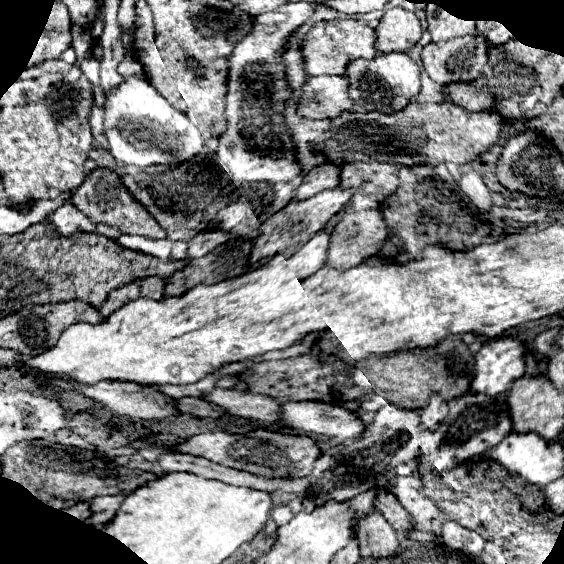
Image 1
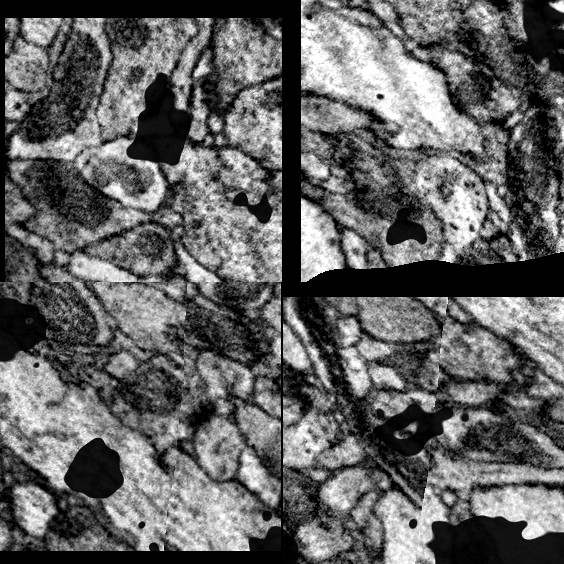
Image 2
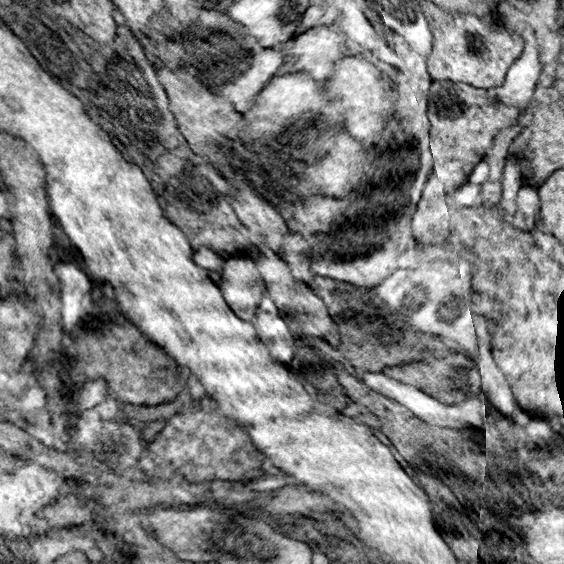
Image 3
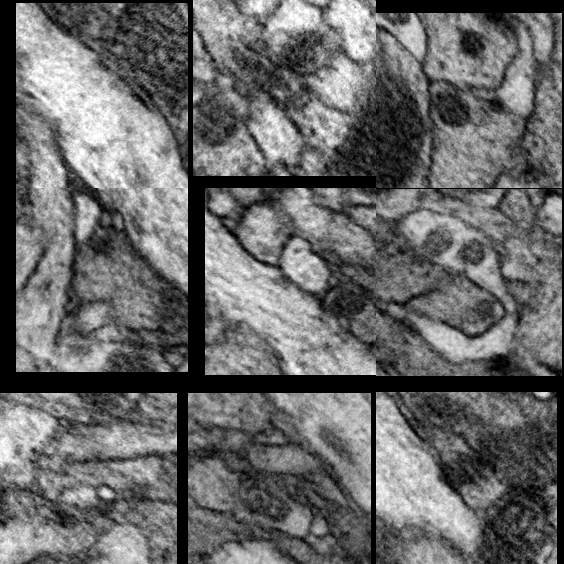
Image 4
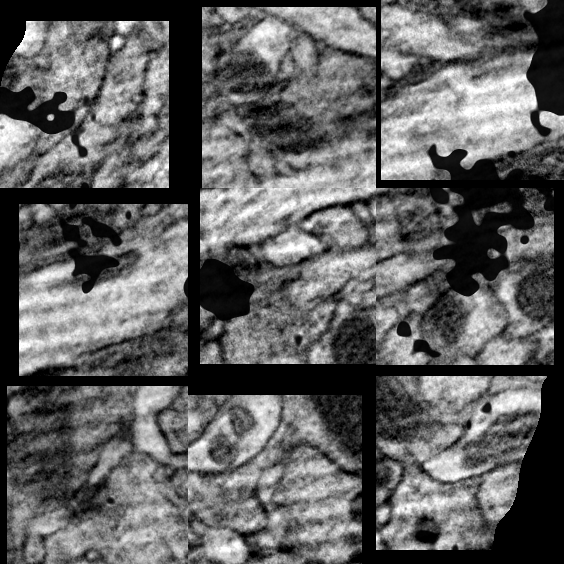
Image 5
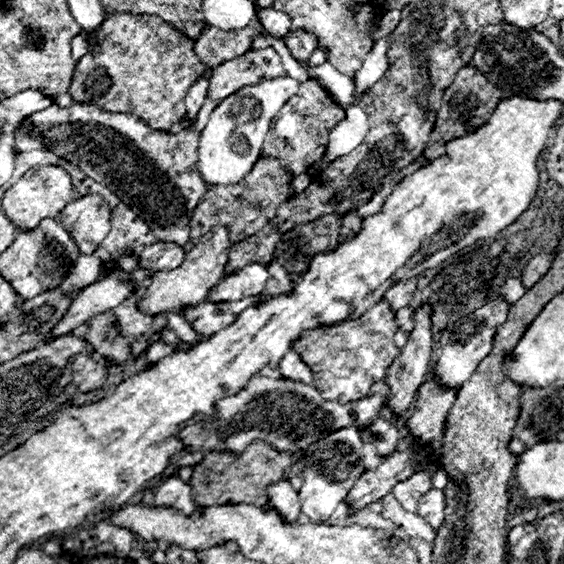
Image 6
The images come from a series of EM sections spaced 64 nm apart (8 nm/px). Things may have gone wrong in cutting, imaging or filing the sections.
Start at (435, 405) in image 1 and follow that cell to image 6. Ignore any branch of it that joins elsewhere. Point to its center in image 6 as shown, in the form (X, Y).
(282, 496)

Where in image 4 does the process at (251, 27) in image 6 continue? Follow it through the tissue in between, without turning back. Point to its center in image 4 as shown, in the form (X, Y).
(517, 204)

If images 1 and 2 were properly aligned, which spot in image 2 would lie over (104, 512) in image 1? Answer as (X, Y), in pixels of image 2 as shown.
(347, 247)

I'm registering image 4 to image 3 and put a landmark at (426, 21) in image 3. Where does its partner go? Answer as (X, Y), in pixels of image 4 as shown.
(419, 20)

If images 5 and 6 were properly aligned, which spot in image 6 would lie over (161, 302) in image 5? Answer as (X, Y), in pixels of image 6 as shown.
(372, 225)

